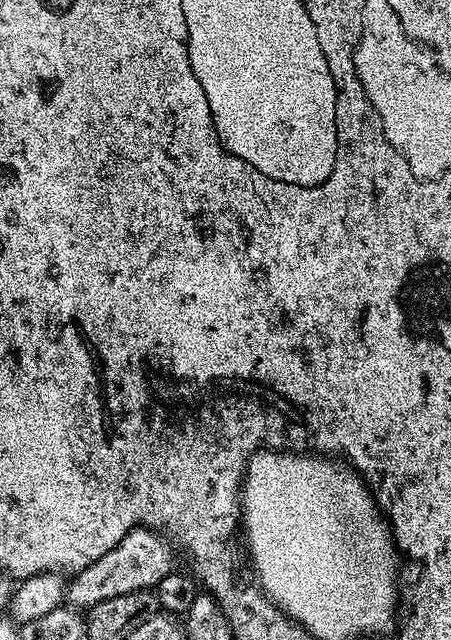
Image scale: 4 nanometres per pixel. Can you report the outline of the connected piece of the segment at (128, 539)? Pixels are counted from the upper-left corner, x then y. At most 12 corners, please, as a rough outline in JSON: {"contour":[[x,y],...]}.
{"contour":[[131,528],[75,573],[77,610],[155,589],[177,567],[159,531]]}

